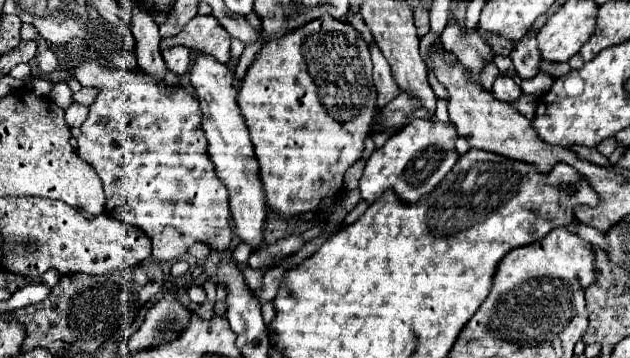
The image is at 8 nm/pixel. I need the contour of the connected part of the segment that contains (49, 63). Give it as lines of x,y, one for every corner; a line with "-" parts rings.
39,35
35,42
38,53
34,57
34,73
32,73
32,77
52,73
58,67
58,57
54,55
54,51
49,50
49,45
42,36

